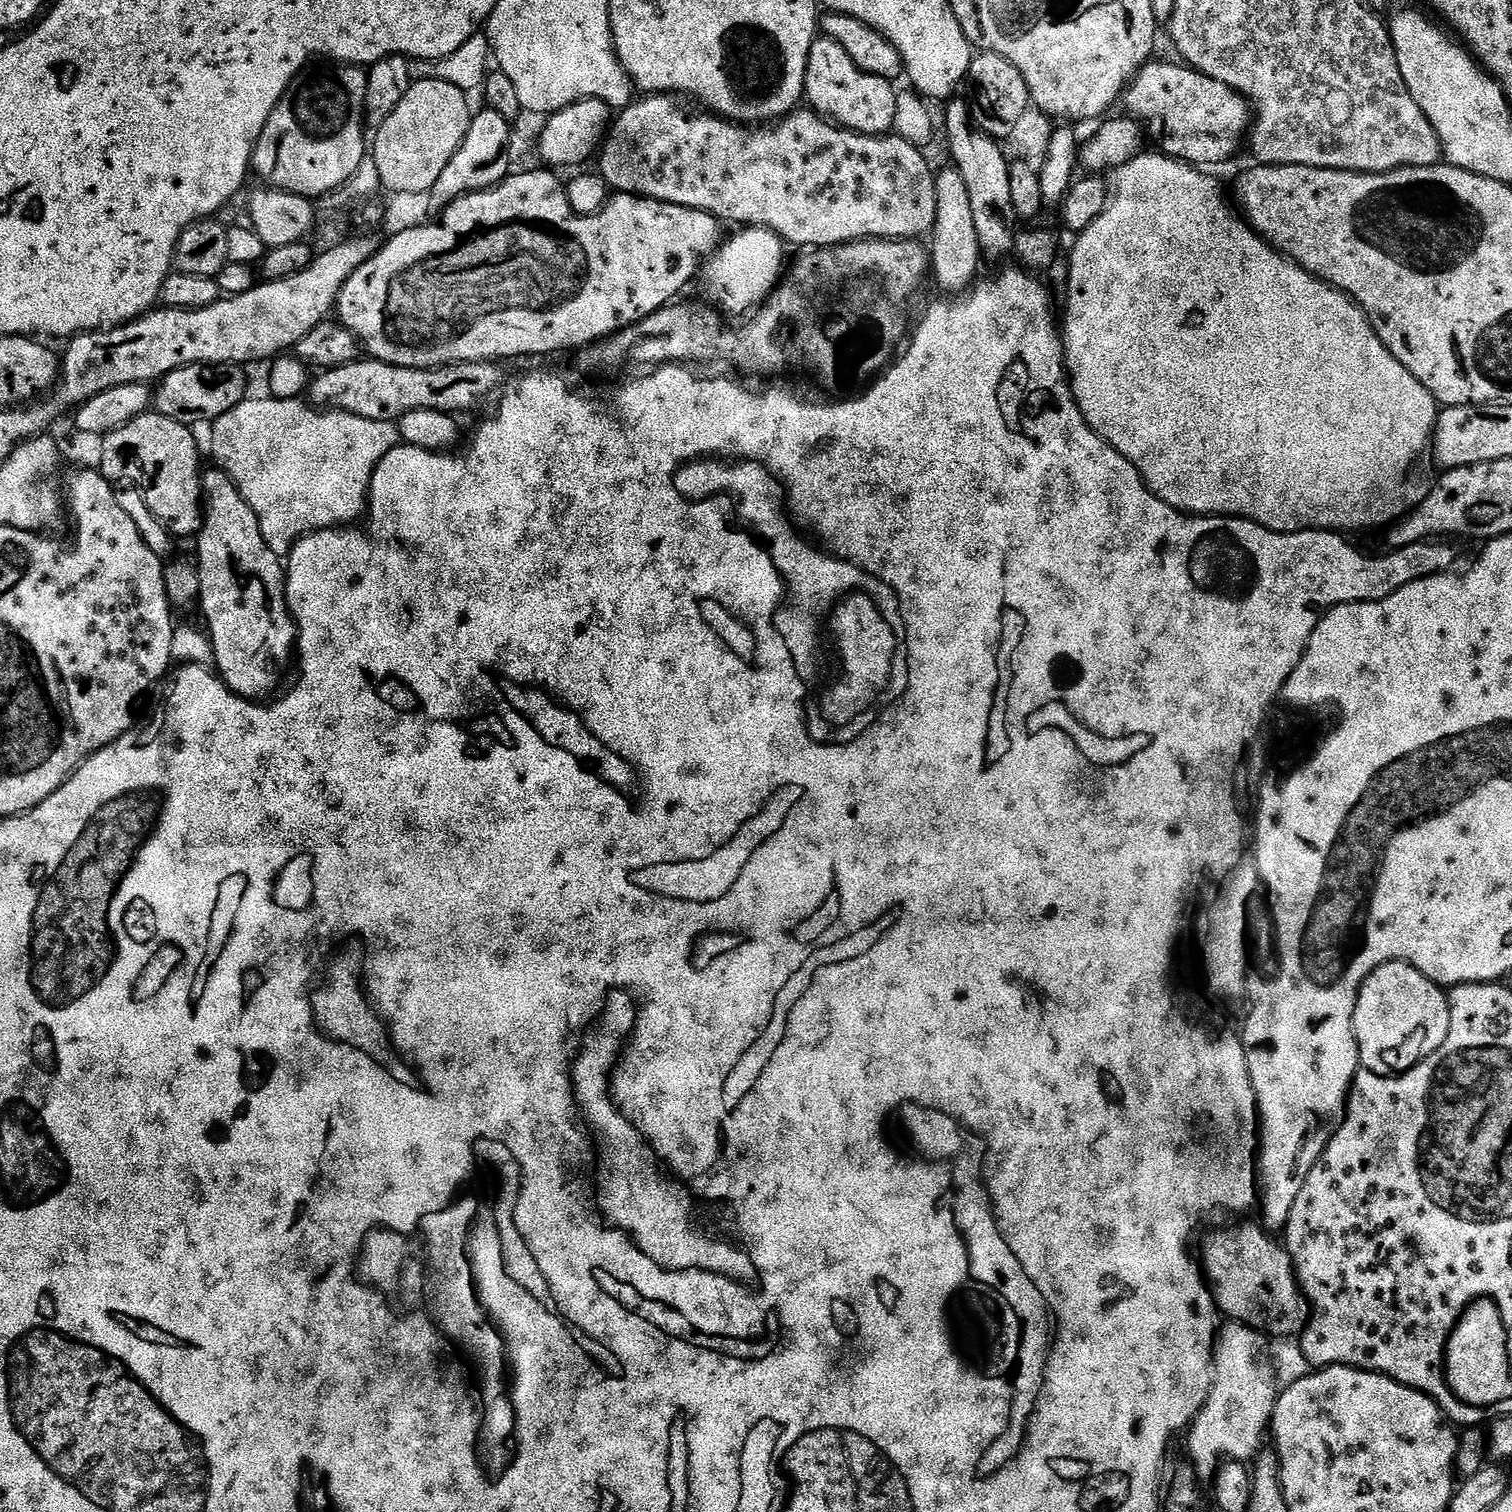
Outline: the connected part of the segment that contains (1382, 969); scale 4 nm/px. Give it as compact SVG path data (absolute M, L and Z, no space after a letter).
M1404 960L1383 963L1364 979L1352 1021L1361 1067L1379 1076L1399 1075L1446 1040L1450 1030L1448 995L1441 985Z

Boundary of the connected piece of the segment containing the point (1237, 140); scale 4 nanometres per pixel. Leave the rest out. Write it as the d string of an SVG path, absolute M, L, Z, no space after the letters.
M1183 62L1175 63L1145 64L1124 89L1122 104L1146 125L1151 135L1153 132L1161 136L1159 147L1163 155L1197 166L1220 164L1230 159L1240 144L1242 148L1254 119L1247 98L1226 86L1226 82L1218 82Z

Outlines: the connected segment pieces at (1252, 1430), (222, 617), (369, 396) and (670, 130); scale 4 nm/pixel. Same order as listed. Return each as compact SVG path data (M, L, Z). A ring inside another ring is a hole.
M1228 1322L1219 1329L1214 1349L1214 1379L1208 1401L1192 1422L1187 1433L1190 1463L1201 1481L1211 1481L1220 1471L1221 1464L1229 1460L1255 1461L1265 1447L1264 1436L1269 1435L1272 1412L1276 1409L1278 1384L1274 1379L1274 1365L1270 1359L1270 1340L1267 1335L1257 1332L1250 1325Z
M219 466L212 467L209 472L207 469L203 473L204 523L200 525L198 539L195 541L196 552L194 551L200 573L198 608L204 611L204 616L208 619L206 631L212 640L214 668L220 679L231 692L247 700L259 701L261 698L271 697L277 691L275 688L280 680L280 671L291 656L293 659L298 639L296 621L292 619L292 611L288 608L286 564L281 556L270 550L250 502L242 498L230 474Z
M361 358L349 364L325 368L311 381L310 397L313 405L324 410L350 412L371 420L399 421L410 410L434 408L439 412L461 414L472 408L476 400L499 389L501 365L486 360L469 364L446 364L442 368L403 368L381 360Z
M644 94L633 99L632 103L625 108L619 109L618 115L611 121L598 152L598 158L600 156L598 172L604 177L609 189L629 196L648 196L651 200L674 202L678 206L690 206L696 210L713 212L722 222L734 220L738 226L769 228L772 232L779 233L781 239L789 245L801 244L804 250L835 249L836 244L847 246L858 240L910 240L924 238L931 233L938 210L937 173L932 172L927 158L919 152L921 149L903 137L897 134L871 136L866 132L856 132L853 128L845 128L825 118L820 112L808 106L801 106L767 126L745 126L743 123L733 122L711 111L701 110L699 107L691 108L683 102L688 103L672 94Z

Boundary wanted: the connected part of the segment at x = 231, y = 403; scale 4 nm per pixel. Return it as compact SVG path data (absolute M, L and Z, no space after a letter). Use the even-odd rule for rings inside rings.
M187 364L167 372L165 376L160 377L154 388L155 411L189 426L195 425L195 420L214 421L222 414L234 410L234 406L238 406L249 395L248 376L244 371L239 364Z

